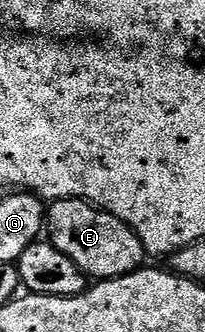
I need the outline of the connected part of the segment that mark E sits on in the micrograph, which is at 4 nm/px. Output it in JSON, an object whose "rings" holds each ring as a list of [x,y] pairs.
{"rings":[[[62,198],[49,203],[45,229],[50,243],[94,280],[119,278],[141,270],[145,263],[142,261],[148,258],[144,244],[132,227],[82,198]]]}

